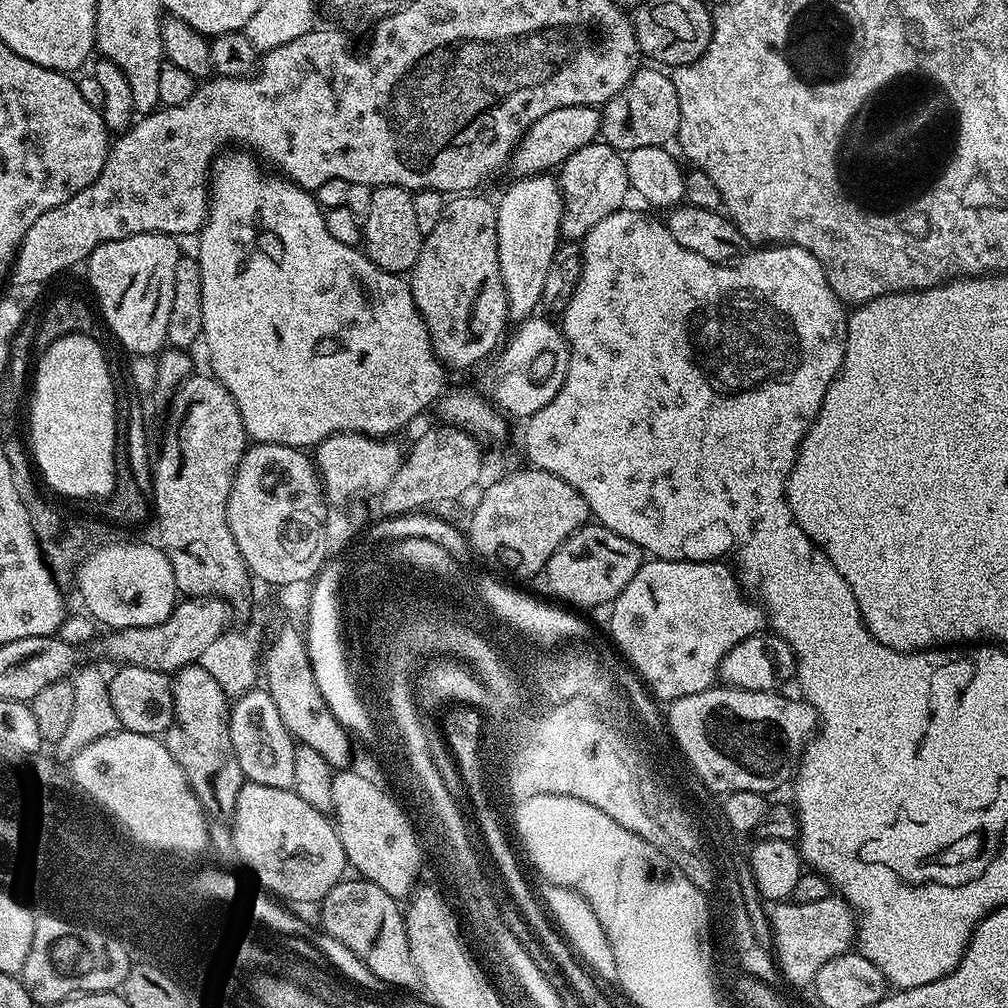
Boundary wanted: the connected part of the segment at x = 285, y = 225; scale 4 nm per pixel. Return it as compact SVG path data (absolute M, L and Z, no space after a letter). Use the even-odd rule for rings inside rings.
M228 150L216 157L210 173L208 221L198 233L202 270L202 344L208 347L211 375L230 390L242 414L244 428L257 444L281 444L301 450L311 449L335 432L361 432L363 436L388 438L399 428L408 428L411 419L432 404L435 405L446 391L446 369L434 354L430 334L412 297L412 285L403 275L382 270L359 247L342 246L326 230L324 212L309 189L300 188L290 179L260 169L261 161L248 150Z

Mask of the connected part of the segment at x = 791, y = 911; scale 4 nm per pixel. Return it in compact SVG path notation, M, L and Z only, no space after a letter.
M825 895L816 902L776 902L767 909L770 930L772 931L772 947L775 966L781 977L785 976L796 988L807 989L814 982L818 970L830 962L830 958L838 958L849 951L856 940L856 914L851 906L835 895Z

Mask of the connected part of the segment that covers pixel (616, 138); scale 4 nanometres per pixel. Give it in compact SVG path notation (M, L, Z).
M647 66L637 68L630 78L630 82L626 82L626 86L622 86L622 90L618 90L618 94L614 94L614 98L610 98L608 103L603 105L600 113L600 136L603 143L615 148L621 154L642 150L643 148L665 147L669 143L667 140L675 141L680 131L678 90L674 90L672 77L667 71L661 70L659 67L648 67L650 68L647 68Z

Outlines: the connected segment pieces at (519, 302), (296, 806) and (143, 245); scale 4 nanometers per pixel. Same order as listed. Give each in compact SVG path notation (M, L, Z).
M552 174L521 176L501 194L496 204L498 218L498 266L508 299L508 319L513 325L537 315L541 307L546 274L557 248L562 243L560 223L564 213L564 195Z
M245 782L238 790L230 827L241 865L260 879L261 889L281 901L319 905L333 886L345 879L344 871L349 871L335 823L302 802L291 788Z
M143 232L137 236L131 236L130 238L122 238L121 240L111 240L106 242L102 246L98 246L90 255L88 255L86 261L86 267L88 267L88 284L92 287L92 292L96 295L96 300L100 303L100 312L104 315L104 320L108 323L108 328L113 332L115 339L118 341L121 349L124 352L136 356L149 356L149 358L155 357L157 353L161 351L168 344L168 335L166 334L166 322L170 322L170 306L174 302L174 266L178 266L180 257L182 255L182 249L179 248L177 237L167 236L161 232Z

